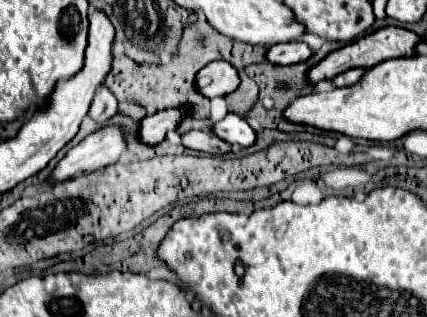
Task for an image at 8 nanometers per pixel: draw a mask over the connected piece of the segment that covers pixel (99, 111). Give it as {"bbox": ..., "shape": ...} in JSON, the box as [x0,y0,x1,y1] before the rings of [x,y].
{"bbox":[88,83,118,121],"shape":[[[102,83],[94,95],[94,101],[92,101],[92,107],[88,111],[88,115],[94,119],[94,121],[106,121],[110,119],[114,113],[118,111],[118,101],[116,97],[112,95],[112,91]]]}

